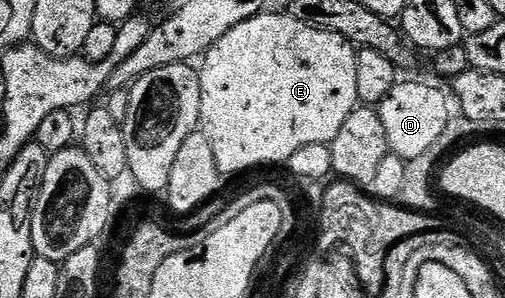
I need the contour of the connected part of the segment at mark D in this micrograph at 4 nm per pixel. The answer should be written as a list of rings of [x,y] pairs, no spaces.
[[[405,81],[395,83],[392,93],[388,93],[388,97],[384,97],[384,101],[376,107],[380,121],[384,125],[384,133],[388,137],[391,152],[407,161],[412,157],[420,157],[420,153],[426,152],[439,139],[440,133],[444,133],[452,118],[452,112],[450,112],[452,103],[448,95],[447,99],[440,88],[429,87],[426,83],[405,83]]]

